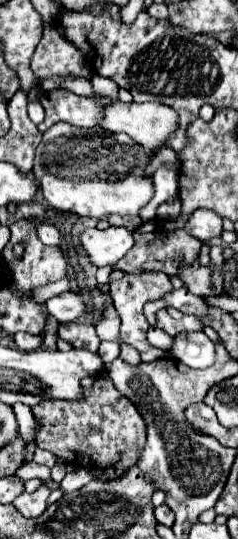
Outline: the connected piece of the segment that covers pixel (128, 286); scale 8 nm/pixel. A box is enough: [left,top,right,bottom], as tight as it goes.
[109,273,172,361]

